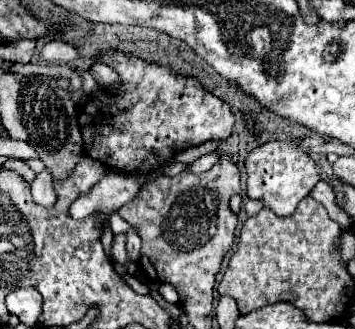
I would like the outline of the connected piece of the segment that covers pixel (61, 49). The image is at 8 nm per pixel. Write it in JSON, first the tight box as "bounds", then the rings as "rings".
{"bounds":[40,39,79,64],"rings":[[[60,39],[48,42],[42,48],[40,55],[47,63],[58,64],[67,64],[79,58],[75,48]]]}

